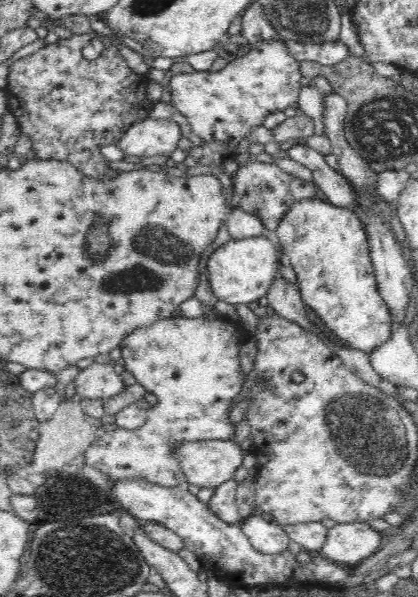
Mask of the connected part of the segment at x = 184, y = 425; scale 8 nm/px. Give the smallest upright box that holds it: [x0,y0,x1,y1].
[84,318,251,487]

